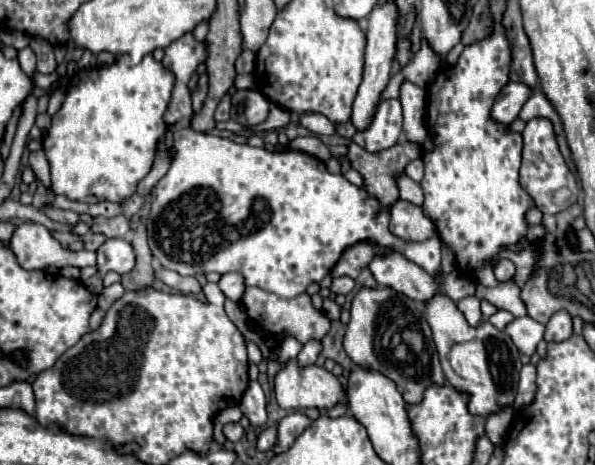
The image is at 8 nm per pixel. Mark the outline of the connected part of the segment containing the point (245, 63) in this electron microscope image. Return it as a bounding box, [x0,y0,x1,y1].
[236,50,256,74]

